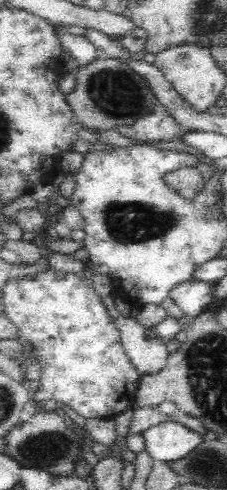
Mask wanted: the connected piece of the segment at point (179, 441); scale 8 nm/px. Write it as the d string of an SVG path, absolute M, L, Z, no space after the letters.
M166 418L163 422L144 430L146 450L154 460L173 461L185 458L204 440L193 429Z

